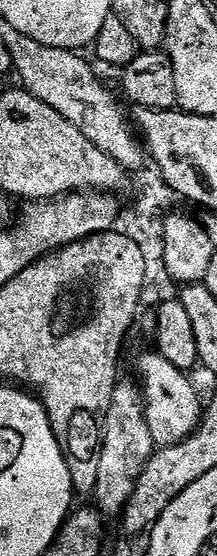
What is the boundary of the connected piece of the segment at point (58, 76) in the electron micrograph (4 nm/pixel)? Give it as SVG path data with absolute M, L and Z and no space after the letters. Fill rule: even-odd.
M31 44L31 52L18 53L17 73L23 79L22 87L37 97L45 106L57 110L93 146L113 158L124 170L144 167L145 148L140 137L127 125L127 116L115 96L95 77L95 72L82 60L78 51L69 48L50 48L44 44Z

